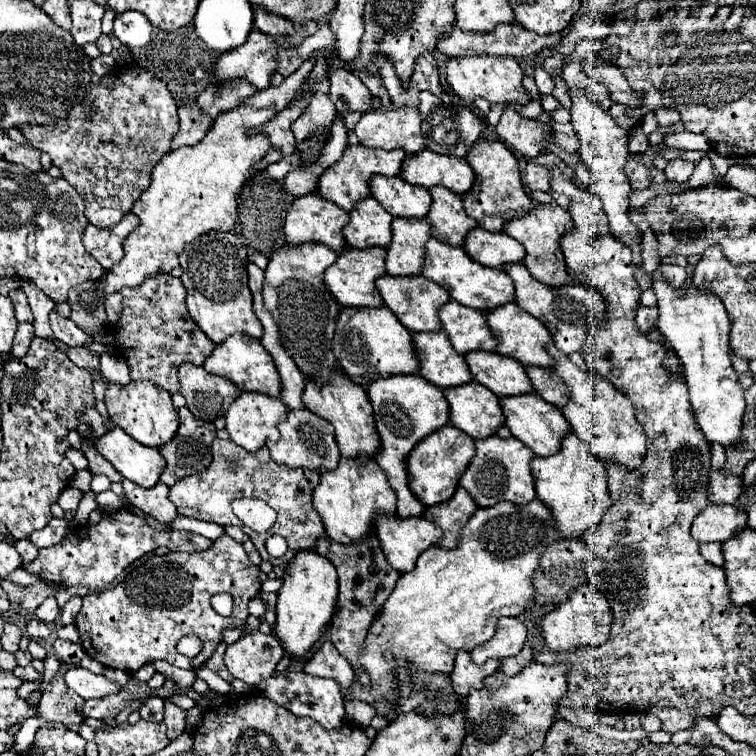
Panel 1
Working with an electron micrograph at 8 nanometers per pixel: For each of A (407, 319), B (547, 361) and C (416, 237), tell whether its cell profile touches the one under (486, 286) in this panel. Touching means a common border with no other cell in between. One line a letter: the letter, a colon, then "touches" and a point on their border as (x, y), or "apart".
A: touches (437, 283)
B: touches (499, 306)
C: touches (425, 254)

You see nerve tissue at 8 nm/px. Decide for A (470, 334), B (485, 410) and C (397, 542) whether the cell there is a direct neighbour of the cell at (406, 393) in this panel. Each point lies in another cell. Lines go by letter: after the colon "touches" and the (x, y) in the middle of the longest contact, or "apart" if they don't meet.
A: apart
B: touches (448, 404)
C: touches (408, 516)

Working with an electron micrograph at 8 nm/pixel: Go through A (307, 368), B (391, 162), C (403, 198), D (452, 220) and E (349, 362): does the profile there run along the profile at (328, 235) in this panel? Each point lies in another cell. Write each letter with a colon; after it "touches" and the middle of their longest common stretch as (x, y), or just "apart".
A: touches (313, 241)
B: touches (333, 202)
C: apart
D: apart
E: apart

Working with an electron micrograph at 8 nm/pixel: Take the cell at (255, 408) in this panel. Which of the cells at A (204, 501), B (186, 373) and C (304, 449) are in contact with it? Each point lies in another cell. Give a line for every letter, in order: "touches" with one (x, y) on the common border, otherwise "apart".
A: touches (244, 447)
B: touches (232, 402)
C: touches (277, 429)

